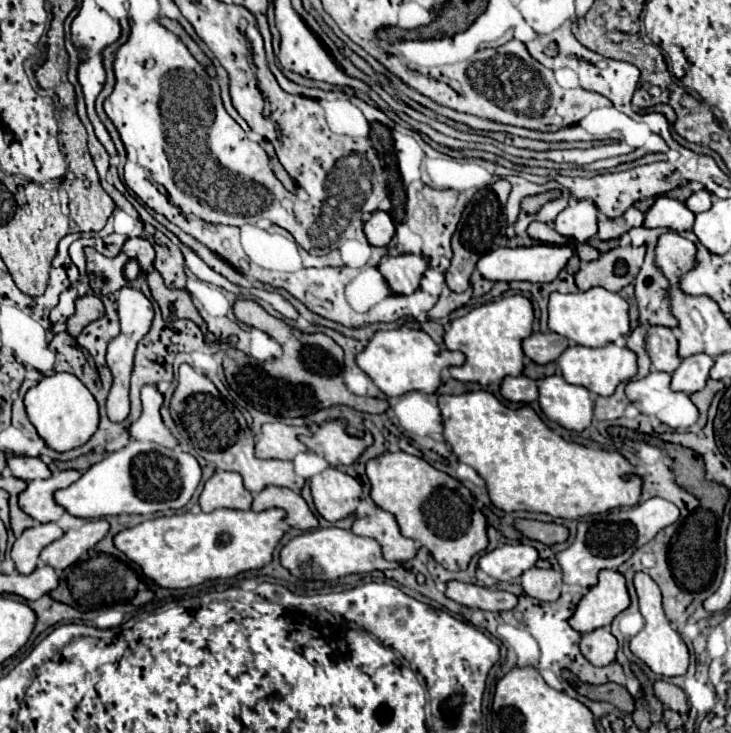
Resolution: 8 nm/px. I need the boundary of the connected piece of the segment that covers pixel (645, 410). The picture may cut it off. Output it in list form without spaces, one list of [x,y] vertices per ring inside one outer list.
[[[650,372],[642,380],[630,380],[626,396],[642,414],[656,416],[678,432],[684,432],[698,420],[698,408],[688,394],[670,388],[670,374],[666,372]]]

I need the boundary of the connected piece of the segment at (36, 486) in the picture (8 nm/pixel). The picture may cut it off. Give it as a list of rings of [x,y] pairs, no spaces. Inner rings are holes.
[[[64,470],[52,474],[46,480],[32,480],[28,488],[20,494],[20,508],[38,522],[54,522],[66,510],[54,500],[54,492],[60,488],[70,486],[82,476],[80,470]]]

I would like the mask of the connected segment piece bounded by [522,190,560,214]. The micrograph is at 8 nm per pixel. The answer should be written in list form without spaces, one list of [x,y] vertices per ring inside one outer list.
[[[550,190],[550,192],[544,192],[544,194],[536,194],[536,196],[526,196],[522,200],[522,210],[526,214],[536,214],[546,202],[556,200],[558,196],[560,196],[560,190]]]

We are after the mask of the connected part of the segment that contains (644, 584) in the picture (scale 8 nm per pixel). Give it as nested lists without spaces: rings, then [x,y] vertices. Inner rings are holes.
[[[638,572],[634,576],[634,586],[636,586],[636,594],[640,600],[640,614],[646,620],[646,626],[630,640],[630,650],[634,656],[638,656],[654,674],[660,676],[680,676],[686,674],[688,670],[688,648],[684,644],[684,640],[680,638],[680,634],[672,628],[670,620],[664,616],[662,605],[662,594],[658,584],[644,572]]]

